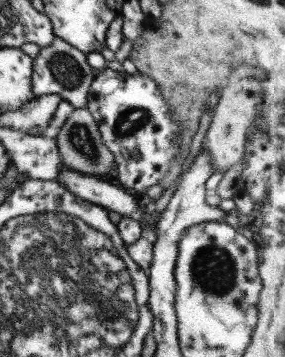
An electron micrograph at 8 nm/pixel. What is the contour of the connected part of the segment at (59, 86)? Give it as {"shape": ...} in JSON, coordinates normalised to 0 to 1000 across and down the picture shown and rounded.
{"shape":[[[189,101],[175,123],[144,132],[112,165],[109,258],[116,269],[196,263],[260,303],[302,303],[312,238],[326,224],[323,190],[305,179],[295,148],[232,120]]]}

